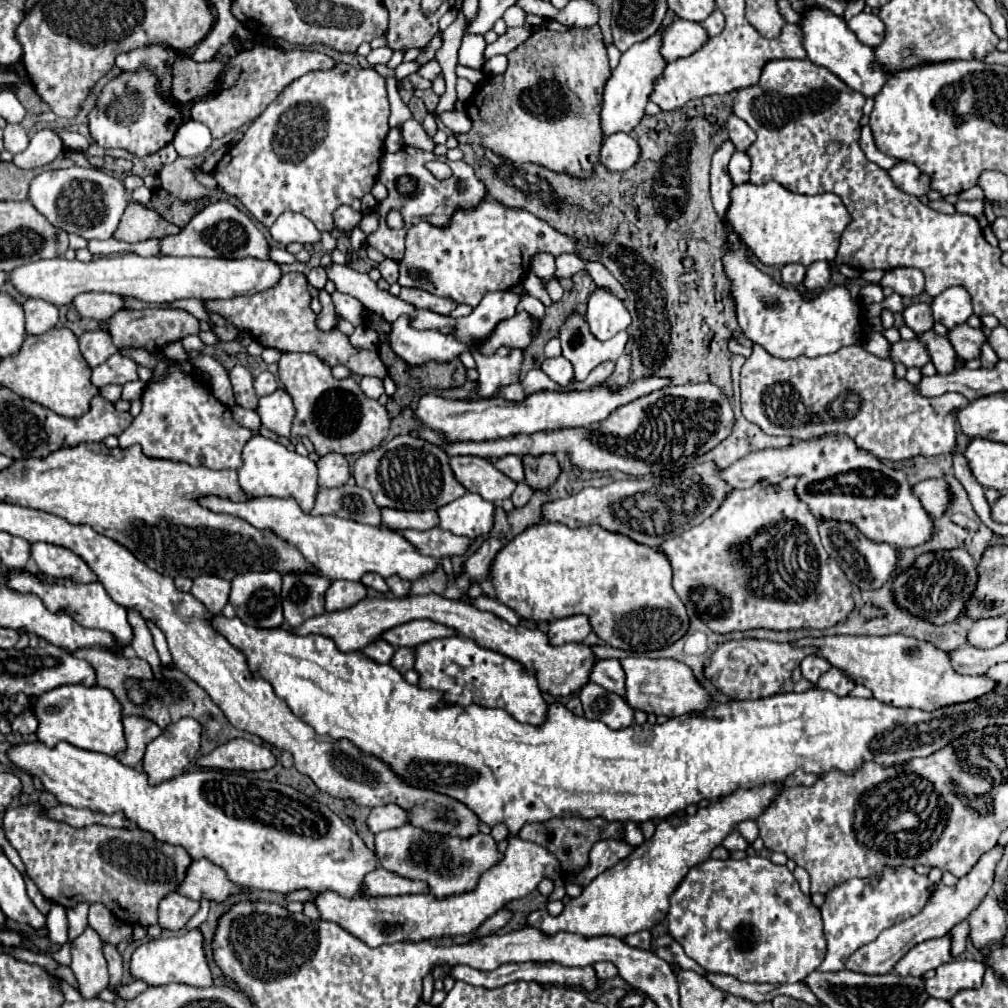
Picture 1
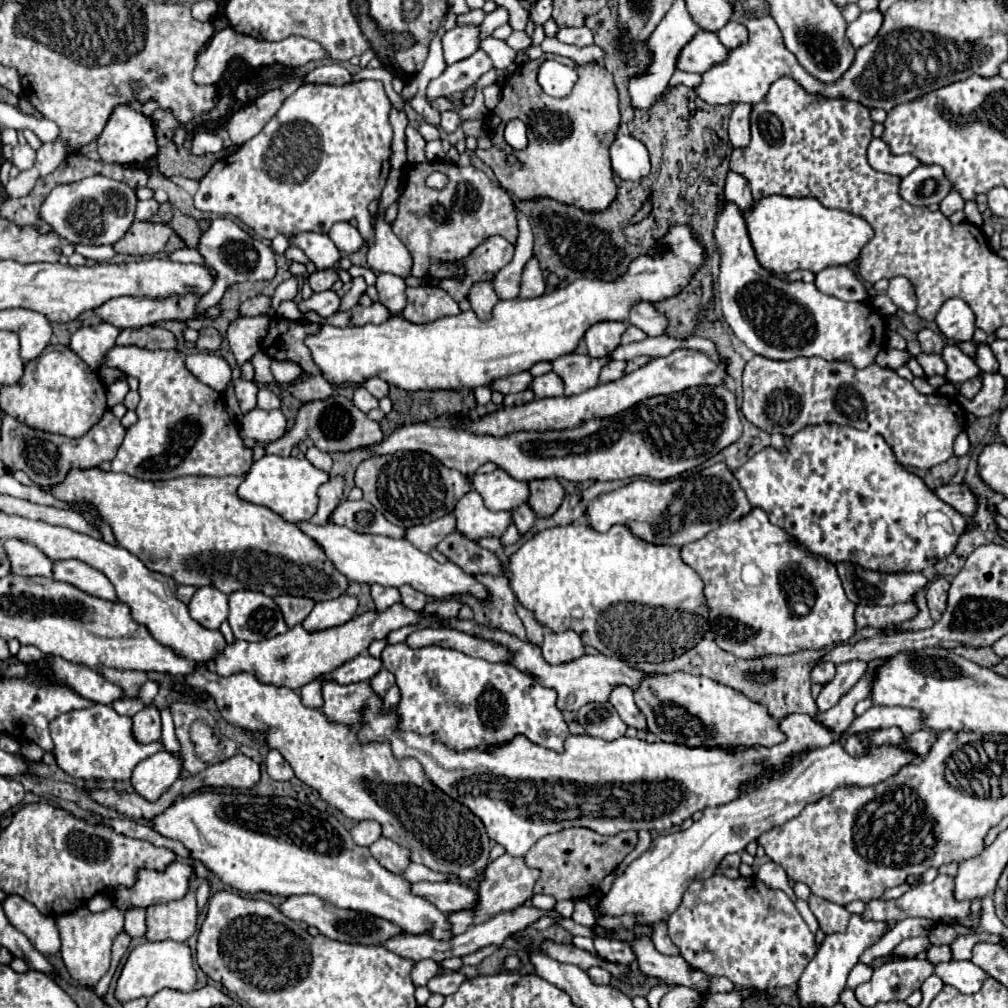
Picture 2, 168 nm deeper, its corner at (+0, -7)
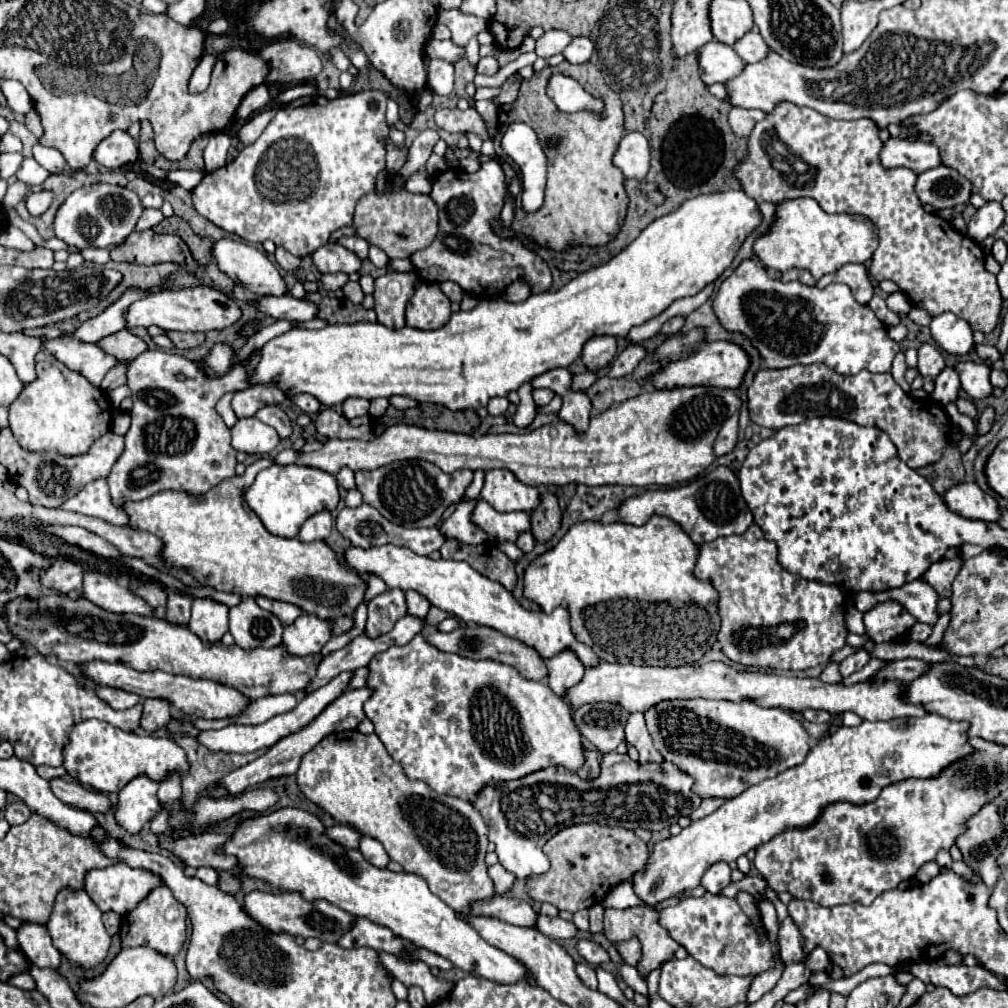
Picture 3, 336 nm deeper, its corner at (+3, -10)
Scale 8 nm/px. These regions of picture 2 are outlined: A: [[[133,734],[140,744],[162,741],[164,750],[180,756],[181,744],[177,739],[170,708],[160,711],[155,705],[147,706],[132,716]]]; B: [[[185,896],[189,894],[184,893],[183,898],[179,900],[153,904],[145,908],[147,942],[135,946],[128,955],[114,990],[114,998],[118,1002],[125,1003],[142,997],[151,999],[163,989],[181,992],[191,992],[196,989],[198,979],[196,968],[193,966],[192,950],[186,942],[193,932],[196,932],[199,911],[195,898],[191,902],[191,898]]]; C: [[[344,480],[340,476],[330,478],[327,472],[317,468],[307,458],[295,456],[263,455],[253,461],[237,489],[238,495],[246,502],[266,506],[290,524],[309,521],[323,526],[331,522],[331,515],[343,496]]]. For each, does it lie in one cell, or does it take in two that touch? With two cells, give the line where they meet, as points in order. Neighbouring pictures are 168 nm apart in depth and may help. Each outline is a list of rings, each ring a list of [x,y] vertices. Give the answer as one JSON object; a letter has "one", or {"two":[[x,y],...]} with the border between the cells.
{"A":{"two":[[160,711],[161,726],[161,740]]},"B":{"two":[[147,941],[172,939],[185,943]]},"C":{"two":[[330,479],[317,489],[318,501],[316,510],[309,520]]}}

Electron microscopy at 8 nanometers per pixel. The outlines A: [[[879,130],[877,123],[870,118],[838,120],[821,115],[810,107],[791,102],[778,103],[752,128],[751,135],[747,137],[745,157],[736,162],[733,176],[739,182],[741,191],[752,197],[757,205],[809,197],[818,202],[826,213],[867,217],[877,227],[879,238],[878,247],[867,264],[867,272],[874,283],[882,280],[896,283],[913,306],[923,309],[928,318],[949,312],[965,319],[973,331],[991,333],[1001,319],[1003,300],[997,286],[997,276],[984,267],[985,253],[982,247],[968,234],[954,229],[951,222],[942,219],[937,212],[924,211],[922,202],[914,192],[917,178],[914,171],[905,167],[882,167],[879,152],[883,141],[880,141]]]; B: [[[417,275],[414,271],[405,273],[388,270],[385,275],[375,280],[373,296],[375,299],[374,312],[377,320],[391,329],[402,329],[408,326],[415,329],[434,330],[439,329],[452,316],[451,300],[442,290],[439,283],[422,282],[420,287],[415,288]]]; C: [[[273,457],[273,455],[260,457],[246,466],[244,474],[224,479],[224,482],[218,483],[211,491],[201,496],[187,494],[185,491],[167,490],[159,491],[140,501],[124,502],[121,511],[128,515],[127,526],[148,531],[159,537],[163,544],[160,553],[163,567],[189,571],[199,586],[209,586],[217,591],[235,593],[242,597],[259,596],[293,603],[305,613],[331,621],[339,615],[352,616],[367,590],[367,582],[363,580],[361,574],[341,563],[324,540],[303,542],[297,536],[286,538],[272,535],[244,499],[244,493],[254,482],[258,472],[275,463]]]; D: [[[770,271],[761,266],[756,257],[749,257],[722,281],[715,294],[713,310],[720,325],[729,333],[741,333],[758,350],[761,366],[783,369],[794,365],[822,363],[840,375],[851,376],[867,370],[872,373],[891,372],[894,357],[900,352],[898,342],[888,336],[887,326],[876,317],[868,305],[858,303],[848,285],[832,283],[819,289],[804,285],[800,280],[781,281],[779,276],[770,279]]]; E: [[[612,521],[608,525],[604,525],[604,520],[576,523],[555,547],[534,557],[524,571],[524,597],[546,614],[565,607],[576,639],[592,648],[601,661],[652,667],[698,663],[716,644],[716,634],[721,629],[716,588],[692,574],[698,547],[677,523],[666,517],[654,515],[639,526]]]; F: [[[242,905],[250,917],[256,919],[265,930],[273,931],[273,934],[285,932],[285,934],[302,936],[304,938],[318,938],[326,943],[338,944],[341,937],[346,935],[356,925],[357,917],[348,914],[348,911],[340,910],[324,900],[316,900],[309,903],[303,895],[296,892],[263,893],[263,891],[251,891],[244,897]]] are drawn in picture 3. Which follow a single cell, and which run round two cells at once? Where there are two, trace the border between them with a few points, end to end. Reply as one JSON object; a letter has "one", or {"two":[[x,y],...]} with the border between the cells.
{"A":"one","B":{"two":[[415,288],[404,310],[404,322],[406,325]]},"C":"one","D":"one","E":"one","F":"one"}

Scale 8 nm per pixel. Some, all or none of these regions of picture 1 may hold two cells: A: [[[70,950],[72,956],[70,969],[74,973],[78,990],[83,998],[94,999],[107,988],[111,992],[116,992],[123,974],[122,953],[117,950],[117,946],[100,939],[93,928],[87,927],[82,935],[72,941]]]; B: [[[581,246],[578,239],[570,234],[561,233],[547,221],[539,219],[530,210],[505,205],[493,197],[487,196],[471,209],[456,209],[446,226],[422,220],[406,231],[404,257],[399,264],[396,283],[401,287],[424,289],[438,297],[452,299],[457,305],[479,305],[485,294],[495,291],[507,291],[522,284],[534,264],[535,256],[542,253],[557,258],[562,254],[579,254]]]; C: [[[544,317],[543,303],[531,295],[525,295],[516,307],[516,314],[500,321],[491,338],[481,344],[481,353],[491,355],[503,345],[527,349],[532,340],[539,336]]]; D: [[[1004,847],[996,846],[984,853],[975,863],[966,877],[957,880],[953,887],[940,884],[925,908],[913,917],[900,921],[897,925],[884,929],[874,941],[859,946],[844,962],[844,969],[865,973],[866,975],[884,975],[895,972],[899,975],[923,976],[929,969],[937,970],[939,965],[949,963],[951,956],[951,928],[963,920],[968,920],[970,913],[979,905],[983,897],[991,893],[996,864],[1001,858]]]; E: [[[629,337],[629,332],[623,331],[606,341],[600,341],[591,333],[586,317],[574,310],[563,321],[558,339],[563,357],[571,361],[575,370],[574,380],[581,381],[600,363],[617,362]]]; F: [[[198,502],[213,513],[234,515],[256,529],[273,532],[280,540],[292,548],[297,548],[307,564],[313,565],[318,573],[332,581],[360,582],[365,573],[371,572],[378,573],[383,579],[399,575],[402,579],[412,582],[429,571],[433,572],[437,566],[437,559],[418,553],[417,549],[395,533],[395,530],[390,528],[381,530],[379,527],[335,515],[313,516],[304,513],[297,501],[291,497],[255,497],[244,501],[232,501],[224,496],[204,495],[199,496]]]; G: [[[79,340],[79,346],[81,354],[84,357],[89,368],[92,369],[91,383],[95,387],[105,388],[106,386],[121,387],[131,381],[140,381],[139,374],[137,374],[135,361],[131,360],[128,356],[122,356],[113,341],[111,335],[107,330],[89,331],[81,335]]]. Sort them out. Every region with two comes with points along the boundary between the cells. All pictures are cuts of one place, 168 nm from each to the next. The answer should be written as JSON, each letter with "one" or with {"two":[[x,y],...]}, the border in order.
{"A":{"two":[[102,940],[102,955],[109,976],[108,987]]},"B":"one","C":{"two":[[516,312],[525,312],[533,321],[530,331],[532,339]]},"D":{"two":[[949,933],[947,932],[941,936],[915,944],[894,965],[893,971]]},"E":"one","F":"one","G":{"two":[[118,351],[105,360],[92,370]]}}

